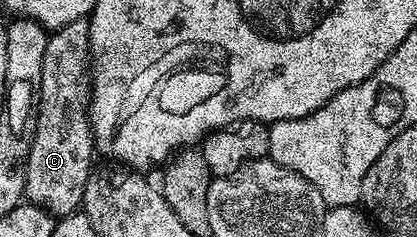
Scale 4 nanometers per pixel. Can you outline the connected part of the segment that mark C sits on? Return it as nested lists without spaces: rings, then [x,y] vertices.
[[[77,19],[57,28],[46,40],[24,173],[25,198],[38,207],[45,207],[55,217],[75,214],[81,208],[84,189],[95,166],[96,148],[94,135],[90,132],[89,97],[90,24],[86,19]]]

